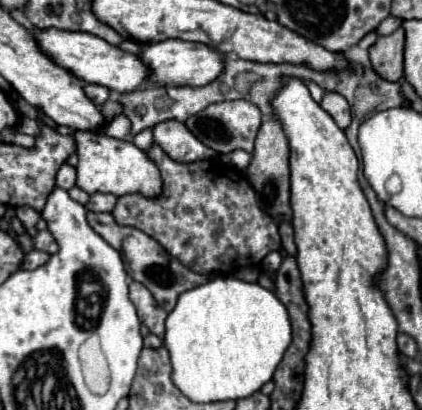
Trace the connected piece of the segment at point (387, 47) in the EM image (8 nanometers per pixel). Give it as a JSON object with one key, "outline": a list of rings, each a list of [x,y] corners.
{"outline":[[[399,27],[395,33],[387,37],[379,37],[375,45],[369,49],[373,71],[387,79],[387,81],[399,81],[403,75],[403,43],[405,43],[405,31]]]}

